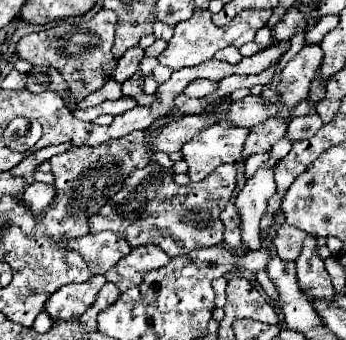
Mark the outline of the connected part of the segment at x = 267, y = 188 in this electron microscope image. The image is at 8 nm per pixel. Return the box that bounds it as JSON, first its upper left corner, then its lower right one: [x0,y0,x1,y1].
[236,161,280,249]

